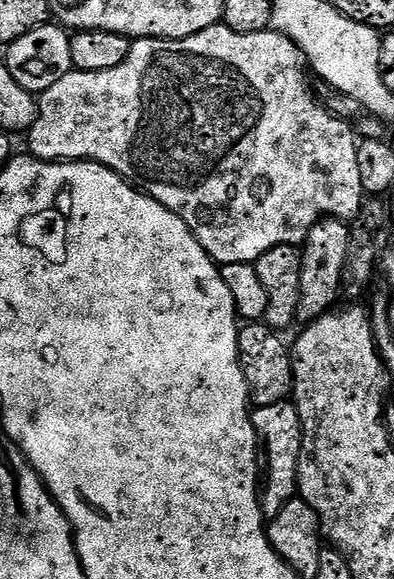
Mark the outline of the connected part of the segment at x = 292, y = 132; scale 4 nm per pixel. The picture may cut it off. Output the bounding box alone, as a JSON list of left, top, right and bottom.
[25,23,365,265]

